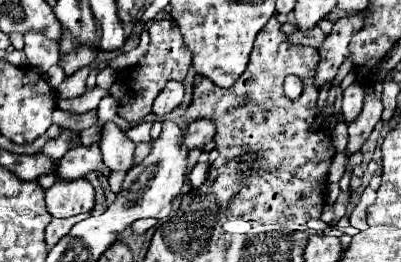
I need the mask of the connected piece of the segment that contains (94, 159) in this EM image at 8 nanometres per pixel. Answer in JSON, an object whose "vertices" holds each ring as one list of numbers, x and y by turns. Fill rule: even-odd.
{"vertices":[[91,144,91,146,75,146,71,148,61,160,59,160,59,170,57,176,59,178,67,178,67,180,77,180,83,178,87,172,97,170,106,176,111,175,111,170,103,164,101,160,101,150,99,144]]}

